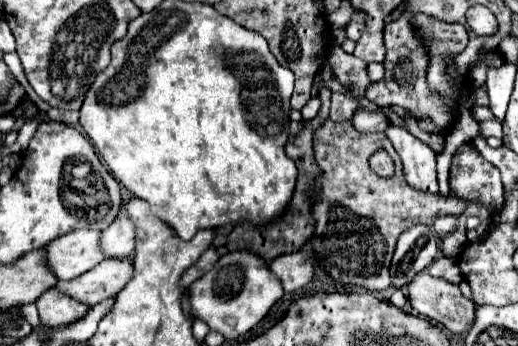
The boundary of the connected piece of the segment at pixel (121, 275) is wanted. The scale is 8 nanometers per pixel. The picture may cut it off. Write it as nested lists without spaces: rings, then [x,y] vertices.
[[[108,258],[76,280],[58,282],[56,286],[64,294],[94,306],[106,298],[114,298],[130,282],[130,276],[134,276],[132,268],[132,258]]]

